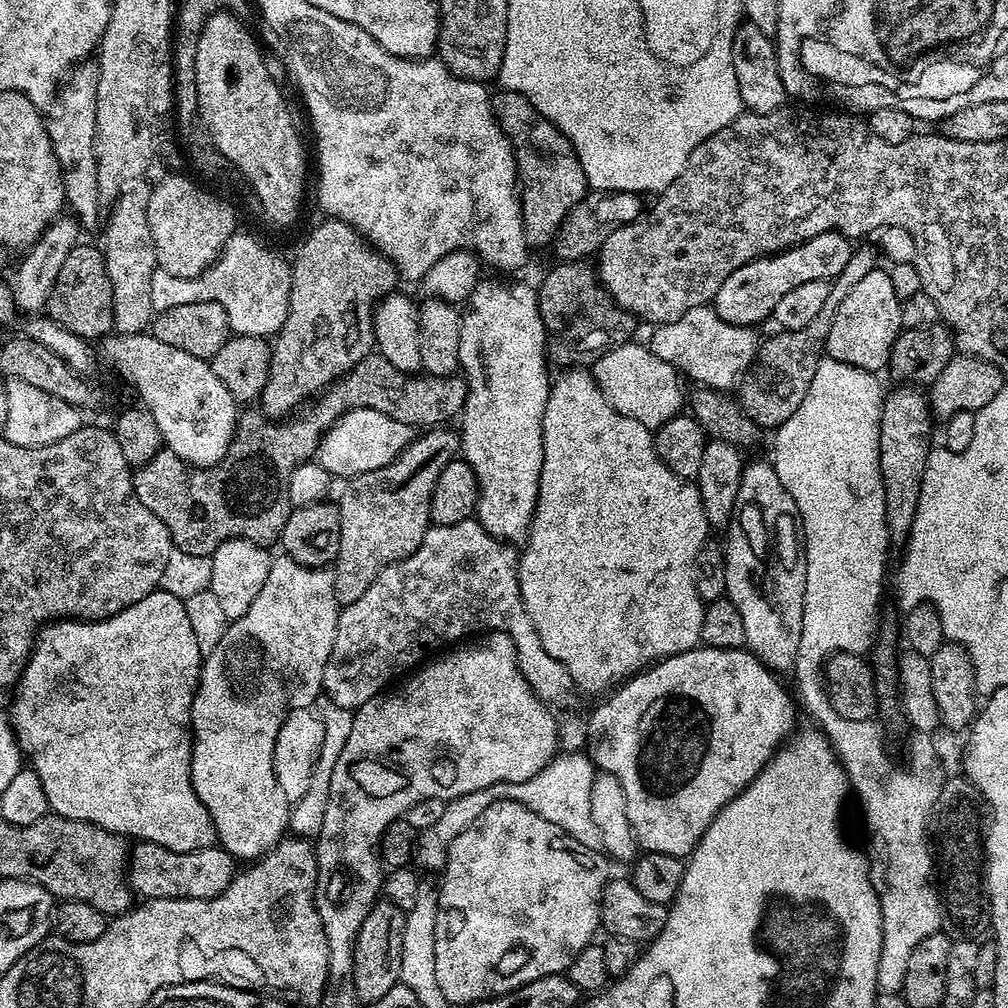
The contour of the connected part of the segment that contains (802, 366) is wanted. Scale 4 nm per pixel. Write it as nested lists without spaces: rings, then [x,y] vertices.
[[[857,247],[853,251],[842,274],[831,281],[830,298],[826,298],[826,306],[822,306],[822,311],[816,315],[814,322],[802,326],[802,330],[797,332],[777,331],[777,336],[772,336],[769,340],[767,337],[761,343],[755,362],[738,385],[740,408],[761,429],[779,428],[786,422],[786,418],[790,418],[790,414],[794,414],[794,410],[798,410],[798,406],[802,406],[802,398],[806,398],[806,390],[810,390],[810,382],[814,379],[814,370],[818,370],[818,362],[825,355],[824,343],[830,334],[836,308],[842,306],[842,298],[846,298],[846,294],[850,294],[850,290],[858,286],[861,278],[866,278],[866,274],[877,267],[878,252],[875,247],[872,248]]]

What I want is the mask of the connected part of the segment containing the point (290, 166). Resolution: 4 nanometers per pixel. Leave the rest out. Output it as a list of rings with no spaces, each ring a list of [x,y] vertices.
[[[219,11],[202,26],[196,51],[196,85],[198,86],[198,106],[200,122],[213,144],[223,154],[225,161],[232,164],[252,183],[260,208],[268,215],[272,224],[288,228],[300,212],[300,199],[304,196],[304,144],[296,133],[296,124],[288,113],[288,104],[260,53],[254,37],[248,33],[239,15]]]

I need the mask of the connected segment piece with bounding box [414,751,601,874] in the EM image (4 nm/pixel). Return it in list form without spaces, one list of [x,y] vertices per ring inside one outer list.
[[[583,751],[563,752],[553,756],[552,761],[541,772],[534,774],[534,778],[526,778],[526,782],[492,784],[489,788],[462,794],[458,798],[447,801],[441,816],[438,817],[438,822],[419,829],[414,853],[415,867],[425,868],[428,871],[425,873],[428,874],[439,873],[446,866],[448,847],[454,842],[454,838],[458,838],[462,830],[475,824],[483,812],[499,800],[517,800],[519,804],[527,806],[534,815],[546,818],[546,822],[558,826],[586,847],[599,849],[600,831],[598,826],[594,826],[594,818],[590,814],[594,765]]]

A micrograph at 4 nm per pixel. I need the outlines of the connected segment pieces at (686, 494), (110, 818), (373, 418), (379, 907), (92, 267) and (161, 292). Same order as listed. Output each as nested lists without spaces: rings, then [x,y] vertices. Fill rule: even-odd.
[[[587,367],[572,368],[569,372],[562,373],[557,380],[555,377],[551,381],[548,401],[544,407],[542,438],[544,457],[536,508],[526,535],[528,545],[524,552],[522,548],[518,556],[522,602],[526,606],[526,614],[530,614],[530,622],[534,622],[534,630],[538,630],[538,638],[542,638],[542,646],[546,646],[546,654],[550,654],[550,658],[558,658],[558,662],[566,666],[573,685],[579,691],[581,688],[584,692],[600,692],[603,688],[611,689],[619,685],[645,666],[663,660],[665,656],[685,652],[701,643],[702,618],[706,604],[700,599],[696,589],[696,555],[709,539],[710,525],[706,510],[702,506],[700,489],[695,483],[681,480],[661,462],[650,429],[642,426],[642,422],[614,410],[614,406],[610,406]]]
[[[157,590],[142,598],[142,602],[134,602],[134,606],[105,620],[61,618],[45,624],[36,633],[32,654],[20,671],[20,680],[10,700],[10,719],[23,759],[36,771],[38,778],[42,778],[42,790],[46,790],[49,809],[57,816],[81,820],[136,842],[157,844],[166,850],[193,852],[213,847],[217,838],[212,819],[192,785],[192,699],[200,685],[201,667],[202,655],[187,617],[185,601],[174,593]]]
[[[355,408],[346,415],[339,416],[331,428],[320,436],[318,463],[332,478],[351,478],[394,462],[394,458],[398,458],[400,451],[412,443],[413,439],[413,425],[398,422],[378,410]]]
[[[380,898],[358,930],[358,938],[354,942],[354,990],[355,999],[359,1003],[361,1000],[364,1006],[372,1005],[375,1000],[382,998],[382,994],[400,983],[405,915],[405,909],[394,906],[386,898]]]
[[[80,242],[70,250],[57,281],[50,290],[46,316],[55,324],[89,342],[99,341],[113,331],[110,274],[106,274],[104,254],[99,247],[91,248],[85,242]]]
[[[240,230],[229,238],[219,258],[194,278],[174,278],[174,274],[166,274],[166,270],[157,267],[150,278],[150,302],[153,313],[165,312],[174,306],[187,306],[189,302],[218,302],[218,306],[226,310],[226,318],[230,318],[235,335],[272,338],[288,317],[291,289],[289,261],[275,256],[254,237]]]

